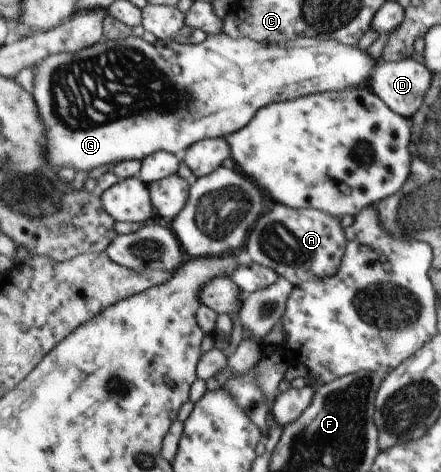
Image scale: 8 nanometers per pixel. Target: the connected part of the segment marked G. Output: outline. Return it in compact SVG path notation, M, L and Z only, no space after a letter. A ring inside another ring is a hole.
M224 32L210 34L201 44L178 44L174 40L159 40L157 44L152 44L144 38L132 36L108 40L81 52L52 54L34 67L37 80L33 92L39 101L42 116L50 126L48 168L56 168L56 172L62 172L64 168L90 172L106 164L120 164L126 160L144 161L159 151L185 155L202 140L235 135L234 132L246 128L256 114L272 102L369 86L379 61L373 59L364 48L333 39L302 36L283 44L262 43L250 38L232 38ZM96 104L108 104L108 112L104 114L104 110L100 110Z

